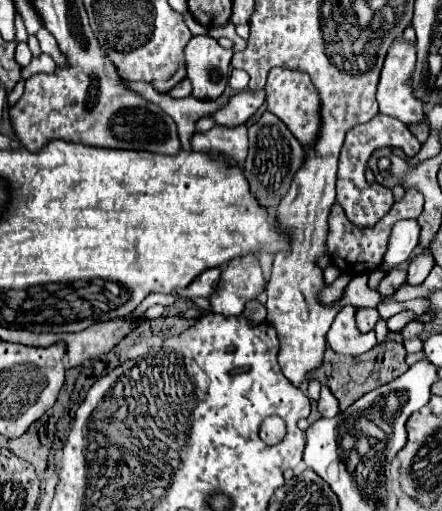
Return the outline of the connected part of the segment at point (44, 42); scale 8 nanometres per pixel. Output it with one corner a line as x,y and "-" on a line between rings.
41,27
41,29
39,29
37,39
39,39
39,43
41,43
41,51
43,51
43,53
47,53
47,55
51,55
51,57
53,57
53,61
55,61
57,65
63,65
65,57
63,57
63,53
61,53
61,51
59,51
59,47
57,47
55,37
53,37
45,27

